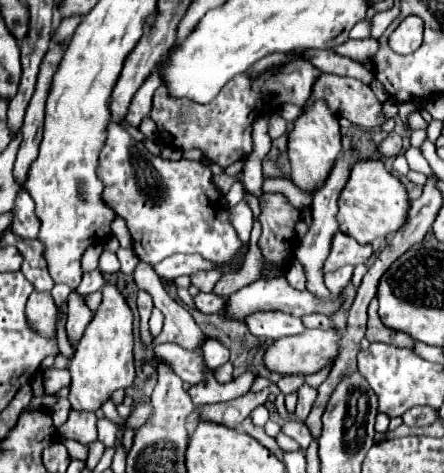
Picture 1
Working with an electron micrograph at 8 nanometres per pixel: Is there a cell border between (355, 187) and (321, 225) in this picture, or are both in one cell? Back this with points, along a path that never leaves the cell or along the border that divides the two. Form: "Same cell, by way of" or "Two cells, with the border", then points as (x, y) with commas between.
Two cells, with the border (339, 231), (336, 220), (338, 213), (337, 201), (342, 188), (346, 185), (350, 168), (352, 164), (357, 162), (358, 158)

